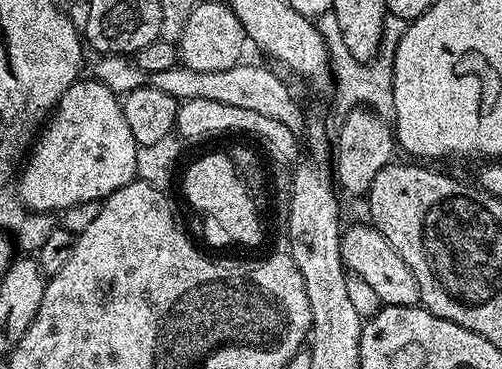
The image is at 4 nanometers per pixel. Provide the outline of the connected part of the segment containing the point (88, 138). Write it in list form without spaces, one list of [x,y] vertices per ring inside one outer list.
[[[79,78],[78,82],[70,86],[60,97],[58,106],[54,108],[48,122],[37,136],[21,168],[16,190],[31,212],[54,213],[50,211],[66,211],[69,207],[90,203],[93,199],[101,201],[106,196],[116,193],[116,189],[135,182],[138,174],[139,145],[132,137],[132,132],[128,130],[128,121],[124,121],[119,96],[112,89],[108,89],[108,85],[98,82],[97,78],[86,78]]]

